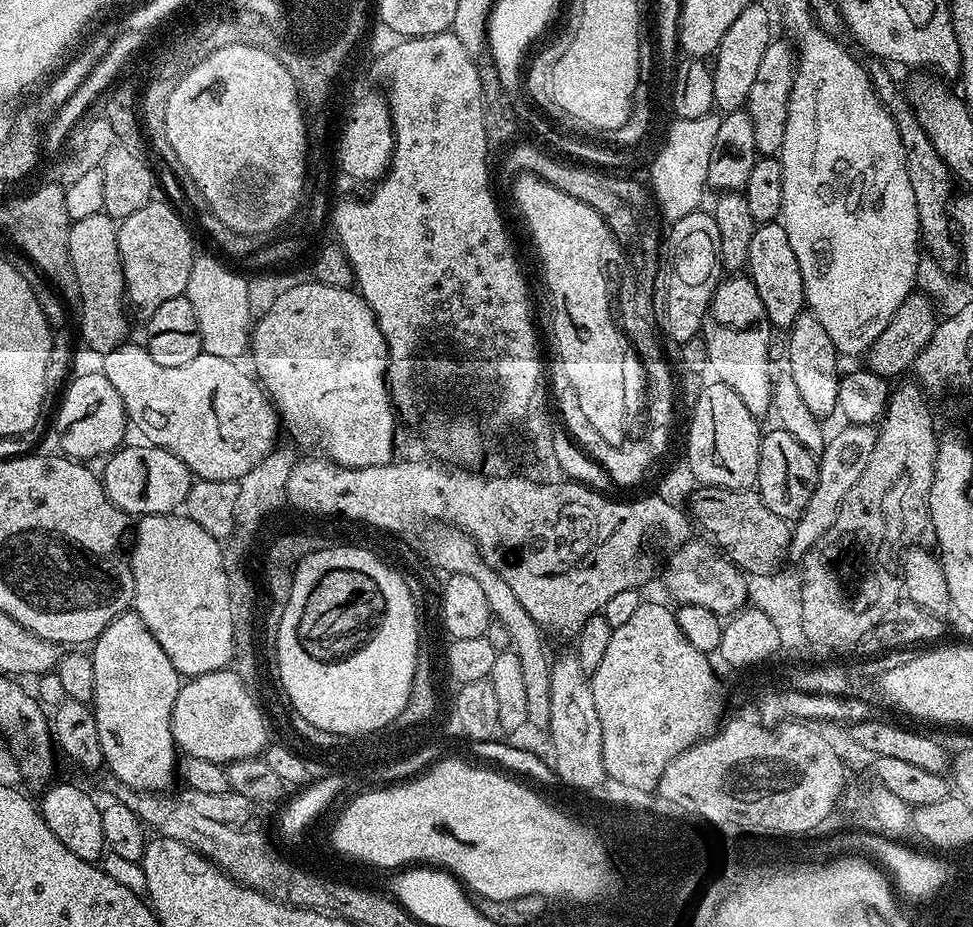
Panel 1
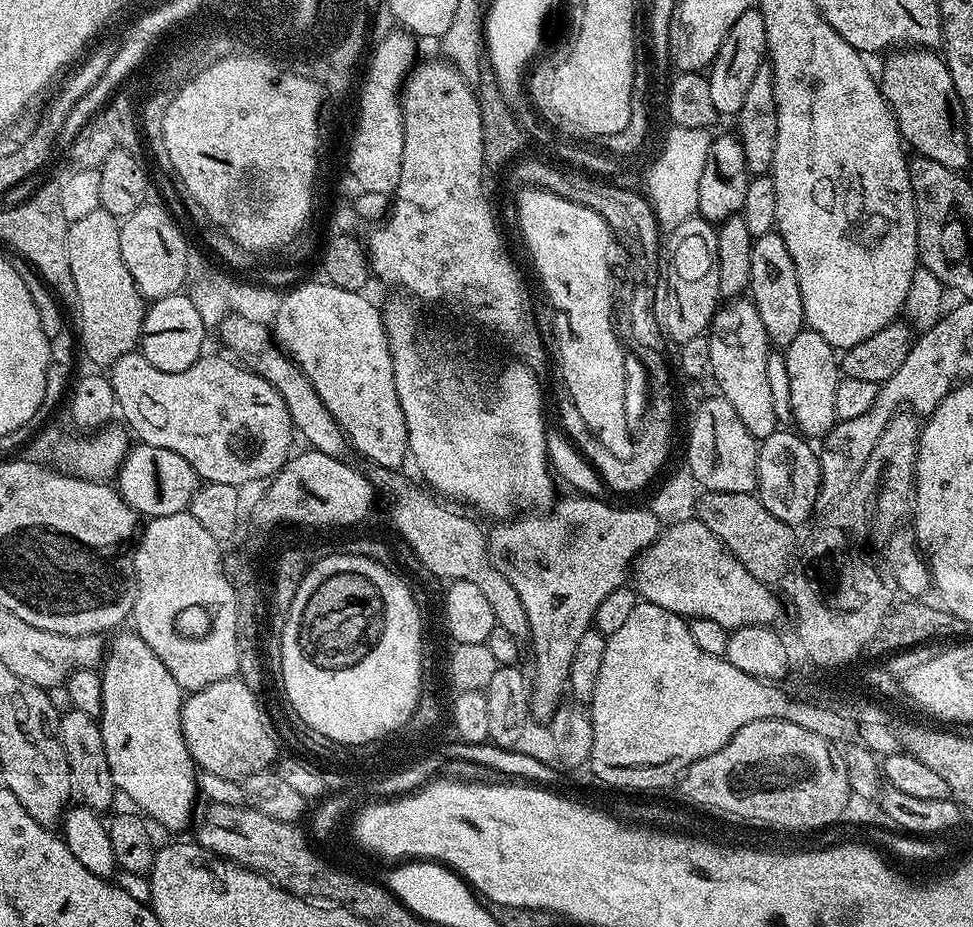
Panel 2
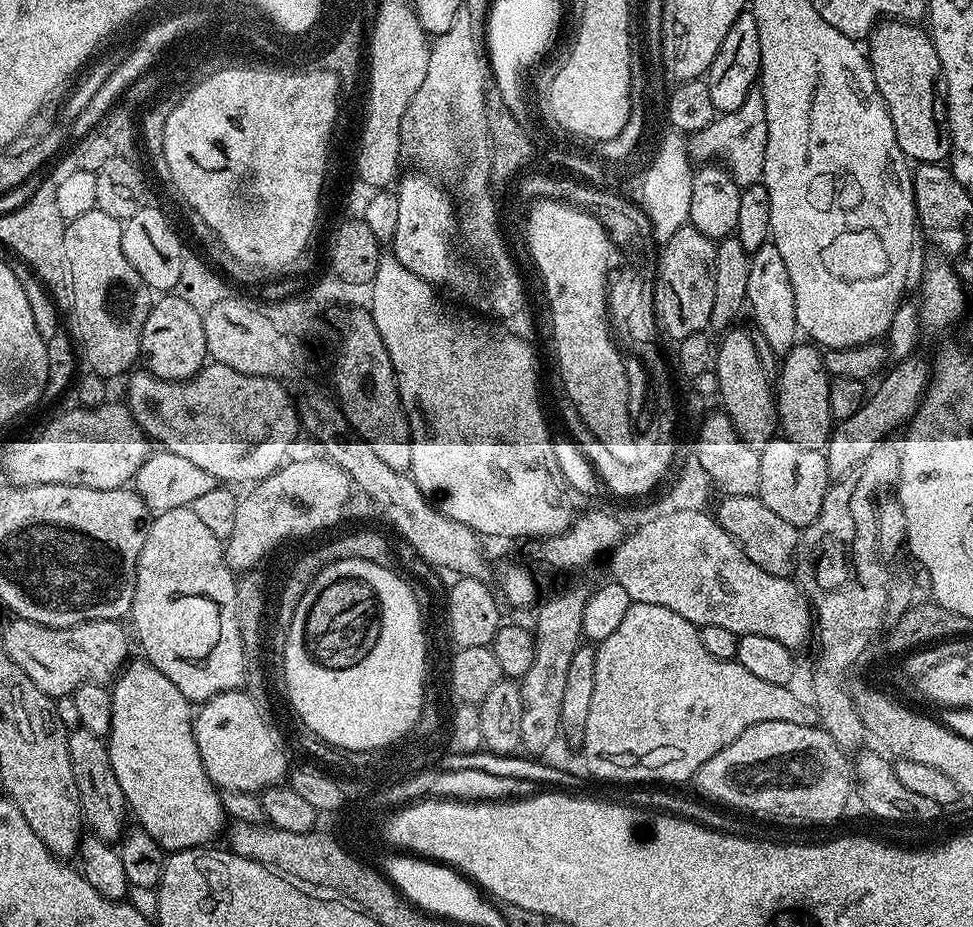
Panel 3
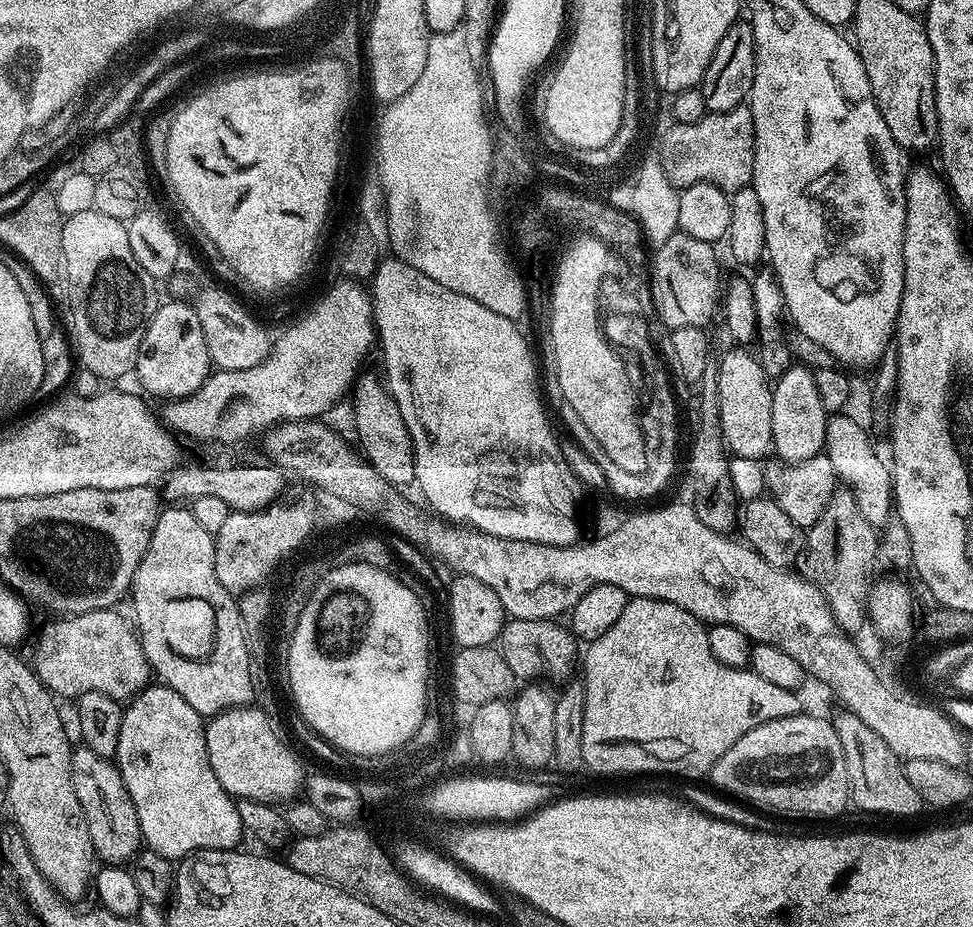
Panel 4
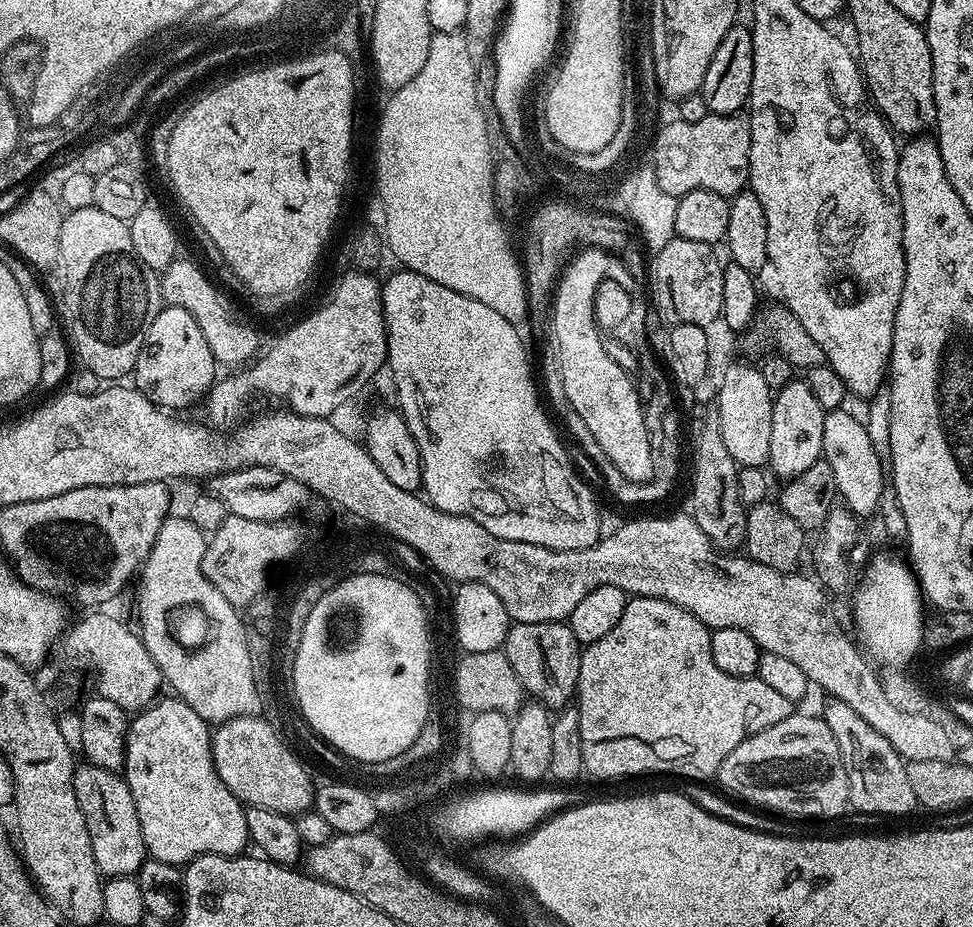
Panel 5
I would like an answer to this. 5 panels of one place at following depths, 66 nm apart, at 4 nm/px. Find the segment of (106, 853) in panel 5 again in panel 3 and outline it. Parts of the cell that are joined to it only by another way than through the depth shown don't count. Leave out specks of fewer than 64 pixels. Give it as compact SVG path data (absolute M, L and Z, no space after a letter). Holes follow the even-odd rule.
M74 728L68 733L68 749L70 766L74 770L80 795L80 808L84 812L84 819L91 835L109 842L119 841L126 827L126 821L124 821L126 805L122 786L118 786L118 778L114 774L114 766L110 766L110 754L105 737L90 734L90 730L85 728Z

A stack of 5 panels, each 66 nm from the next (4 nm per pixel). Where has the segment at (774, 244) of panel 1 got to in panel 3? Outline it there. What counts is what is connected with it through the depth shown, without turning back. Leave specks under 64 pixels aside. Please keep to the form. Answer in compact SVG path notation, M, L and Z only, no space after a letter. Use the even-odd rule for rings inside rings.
M769 242L751 253L746 294L747 307L752 307L752 320L756 323L755 331L766 338L776 356L783 358L798 343L800 327L794 310L794 286L790 286L790 274L786 271L782 254L778 254L778 246Z

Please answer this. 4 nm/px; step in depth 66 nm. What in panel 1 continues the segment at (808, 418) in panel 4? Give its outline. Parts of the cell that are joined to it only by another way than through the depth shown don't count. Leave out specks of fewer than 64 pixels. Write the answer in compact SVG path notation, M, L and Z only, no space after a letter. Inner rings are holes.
M805 310L792 323L787 336L788 364L786 364L786 371L793 376L794 385L798 386L799 397L802 398L807 409L819 418L824 418L827 412L835 413L842 368L836 365L838 353L834 342L830 342L830 334L826 334L822 322L818 322L816 316Z

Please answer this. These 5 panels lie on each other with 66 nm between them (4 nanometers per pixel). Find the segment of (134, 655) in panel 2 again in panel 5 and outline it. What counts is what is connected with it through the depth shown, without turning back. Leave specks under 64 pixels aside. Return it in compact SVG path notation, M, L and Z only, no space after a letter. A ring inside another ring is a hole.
M172 694L166 696L141 708L131 717L124 747L122 775L130 786L130 794L138 810L138 822L142 826L147 855L164 864L184 866L188 861L206 854L235 856L243 853L247 849L244 847L250 844L245 805L225 786L222 778L218 778L212 757L210 725L198 714L194 714L194 710L190 710L184 700Z

